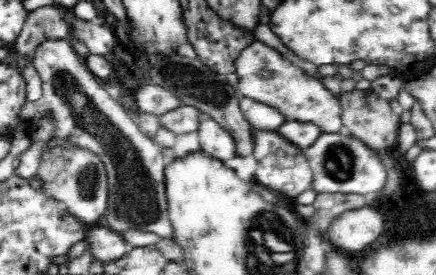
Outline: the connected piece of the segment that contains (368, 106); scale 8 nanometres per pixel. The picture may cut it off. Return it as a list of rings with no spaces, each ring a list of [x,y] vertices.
[[[354,89],[349,92],[340,92],[341,121],[344,129],[364,141],[372,150],[392,150],[397,142],[401,120],[390,107],[390,102],[380,98],[370,90]]]

